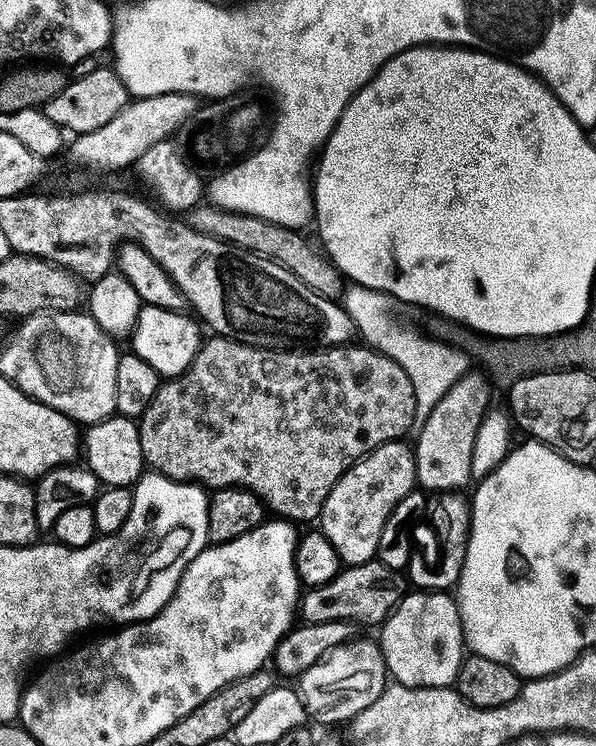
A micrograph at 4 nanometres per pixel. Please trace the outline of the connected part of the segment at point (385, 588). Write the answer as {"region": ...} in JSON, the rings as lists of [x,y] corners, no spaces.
{"region":[[[379,560],[358,567],[343,569],[330,584],[311,589],[301,601],[301,615],[308,624],[348,621],[359,625],[381,627],[392,616],[407,595],[407,581],[401,573],[394,573]]]}

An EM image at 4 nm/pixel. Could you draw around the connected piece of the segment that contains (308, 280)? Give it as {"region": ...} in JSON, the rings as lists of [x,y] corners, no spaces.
{"region":[[[199,206],[190,213],[190,225],[196,232],[218,238],[218,242],[226,242],[246,250],[250,254],[258,254],[294,274],[298,282],[310,286],[314,294],[318,294],[327,300],[339,301],[346,291],[345,277],[340,275],[336,265],[328,259],[327,255],[318,251],[317,245],[310,244],[303,231],[286,226],[278,226],[274,222],[266,222],[262,218],[254,218],[250,214],[238,214],[237,212],[223,212],[215,206]]]}

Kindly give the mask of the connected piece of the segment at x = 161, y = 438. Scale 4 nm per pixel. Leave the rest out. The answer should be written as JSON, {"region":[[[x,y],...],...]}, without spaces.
{"region":[[[212,338],[212,341],[205,343],[201,347],[198,358],[194,358],[194,366],[184,376],[177,376],[169,379],[167,382],[161,383],[158,394],[154,398],[154,402],[150,402],[150,406],[139,417],[140,433],[142,434],[142,454],[147,458],[146,464],[149,469],[157,476],[165,476],[171,480],[176,480],[180,484],[199,484],[208,490],[219,490],[228,488],[244,489],[252,492],[264,504],[264,507],[273,517],[281,520],[289,521],[297,526],[303,526],[311,522],[319,521],[322,510],[326,506],[326,498],[330,498],[330,494],[334,490],[334,486],[338,486],[338,482],[343,478],[355,464],[364,460],[371,452],[378,450],[387,444],[394,444],[405,439],[404,435],[417,427],[418,424],[418,398],[414,398],[414,382],[410,382],[410,374],[406,374],[406,370],[402,370],[402,366],[398,366],[398,362],[394,362],[390,358],[383,356],[381,352],[376,352],[373,348],[367,346],[345,346],[342,348],[318,348],[315,350],[277,350],[275,348],[255,348],[249,344],[238,342],[235,338]]]}

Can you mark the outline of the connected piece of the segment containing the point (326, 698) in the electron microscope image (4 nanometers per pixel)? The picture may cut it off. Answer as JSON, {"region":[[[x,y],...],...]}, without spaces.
{"region":[[[356,638],[336,647],[318,665],[299,679],[298,693],[309,719],[315,724],[332,726],[351,723],[381,697],[388,685],[388,668],[383,647],[376,641]]]}

